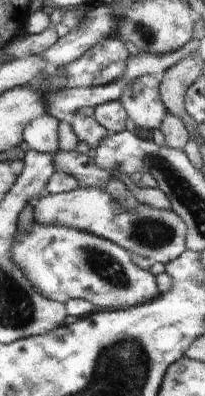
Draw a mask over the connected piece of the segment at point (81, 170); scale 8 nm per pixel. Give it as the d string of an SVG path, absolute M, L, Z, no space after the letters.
M61 149L55 154L54 164L59 172L73 175L80 185L85 187L100 187L109 177L108 172L99 169L95 159L76 150L65 151Z

